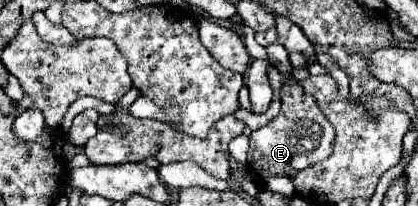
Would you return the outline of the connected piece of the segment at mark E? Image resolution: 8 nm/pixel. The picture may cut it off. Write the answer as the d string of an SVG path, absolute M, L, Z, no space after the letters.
M294 77L284 79L282 87L282 107L280 113L264 127L256 129L250 135L250 149L248 149L248 167L254 175L254 183L262 189L264 179L270 175L284 175L292 177L298 171L322 161L332 153L334 141L334 127L326 121L326 115L318 109L314 97L306 95L300 87L300 81Z

